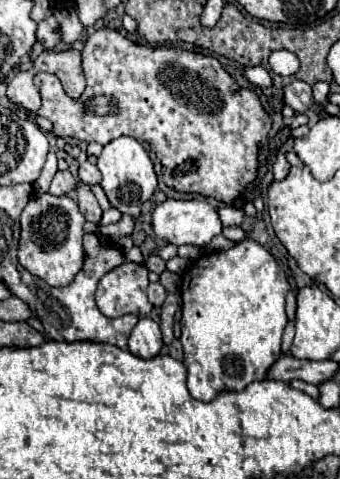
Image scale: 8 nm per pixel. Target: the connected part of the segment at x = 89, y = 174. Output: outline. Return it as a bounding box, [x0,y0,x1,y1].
[79,162,101,184]

